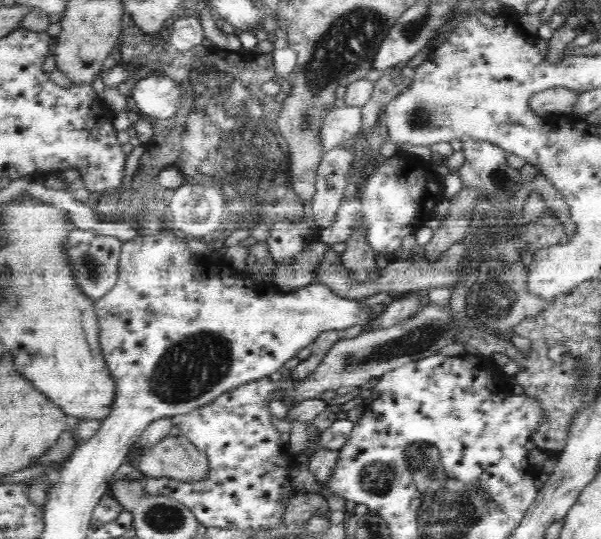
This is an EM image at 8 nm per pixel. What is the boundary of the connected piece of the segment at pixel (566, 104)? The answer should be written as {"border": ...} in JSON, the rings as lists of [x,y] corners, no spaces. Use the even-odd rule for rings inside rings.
{"border":[[[548,87],[530,98],[528,108],[538,117],[549,114],[571,115],[580,93],[566,87]]]}

